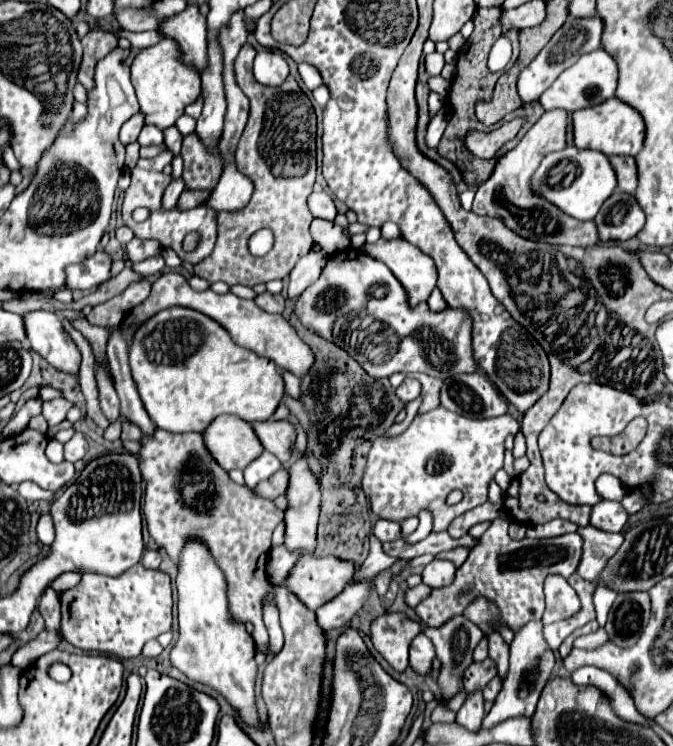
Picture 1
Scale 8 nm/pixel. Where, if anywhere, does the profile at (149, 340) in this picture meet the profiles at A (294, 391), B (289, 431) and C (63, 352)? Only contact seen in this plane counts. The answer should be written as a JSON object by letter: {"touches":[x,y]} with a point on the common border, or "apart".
{"A":{"touches":[283,381]},"B":{"touches":[262,420]},"C":"apart"}

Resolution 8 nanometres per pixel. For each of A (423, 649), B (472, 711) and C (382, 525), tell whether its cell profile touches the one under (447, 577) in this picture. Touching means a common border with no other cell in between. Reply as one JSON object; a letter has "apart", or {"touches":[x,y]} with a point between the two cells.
{"A":"apart","B":"apart","C":"apart"}

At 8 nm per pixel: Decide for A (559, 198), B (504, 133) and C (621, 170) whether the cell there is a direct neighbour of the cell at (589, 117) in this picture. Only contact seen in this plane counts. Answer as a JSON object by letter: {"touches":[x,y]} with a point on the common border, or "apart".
{"A":{"touches":[592,149]},"B":"apart","C":{"touches":[622,154]}}

